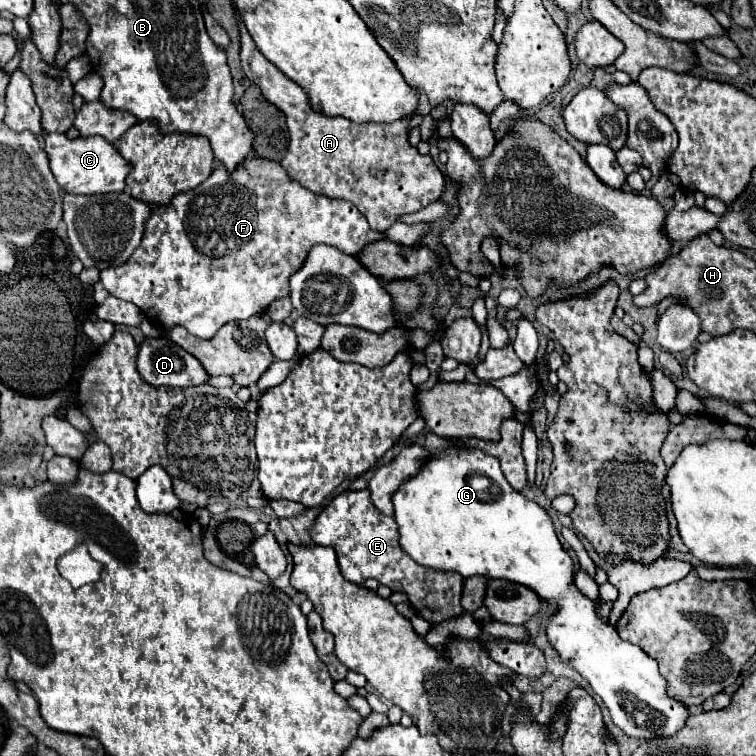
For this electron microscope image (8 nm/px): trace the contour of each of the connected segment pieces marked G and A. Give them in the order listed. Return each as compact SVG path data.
M426 434L424 448L428 456L422 462L422 468L418 470L418 474L406 478L398 492L392 496L394 518L400 532L400 546L404 548L404 552L420 566L454 572L462 570L460 574L464 578L476 574L490 578L506 578L532 588L542 600L554 602L558 612L546 628L548 640L560 652L562 660L570 662L570 666L576 668L590 682L592 690L602 698L602 702L610 710L612 722L630 738L642 740L670 738L680 732L690 716L686 704L668 696L668 684L666 678L660 676L658 662L638 646L622 640L614 626L604 624L594 614L594 602L584 598L576 590L572 558L562 548L550 514L540 504L524 498L518 490L514 490L502 476L498 458L482 452L480 448L468 448L466 444L456 444L436 434Z
M240 20L238 24L242 32L240 60L244 74L260 86L268 102L286 114L290 146L288 158L280 164L292 180L316 194L352 202L366 216L370 228L378 232L388 230L400 216L414 214L444 196L446 176L438 170L430 154L422 156L408 140L410 116L390 124L354 124L344 116L316 112L306 92L274 68L274 64L266 60L250 40L250 34Z

